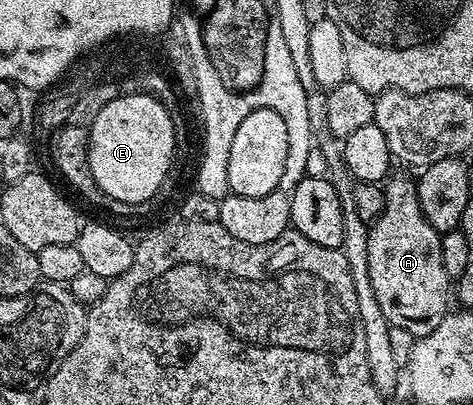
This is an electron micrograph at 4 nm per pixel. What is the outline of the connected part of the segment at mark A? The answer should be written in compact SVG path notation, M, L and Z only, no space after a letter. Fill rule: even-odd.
M393 174L383 187L385 205L379 218L369 224L367 270L389 327L399 327L420 338L431 334L451 311L451 277L443 270L441 233L427 222L423 206L419 206L416 179Z

